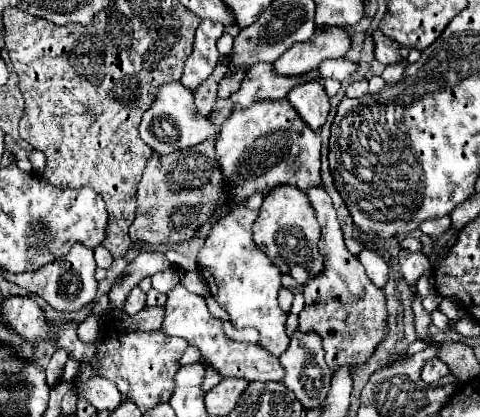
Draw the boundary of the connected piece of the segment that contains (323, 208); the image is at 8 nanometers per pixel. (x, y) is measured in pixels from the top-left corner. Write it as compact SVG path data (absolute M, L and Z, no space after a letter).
M314 187L314 191L308 191L306 195L322 227L322 253L326 255L326 271L304 287L306 305L298 315L298 331L316 333L322 337L322 347L326 351L324 359L332 371L338 367L358 367L372 357L376 347L386 337L388 311L384 291L366 277L362 263L346 249L340 225L336 221L336 209L332 207L332 199L326 189Z

